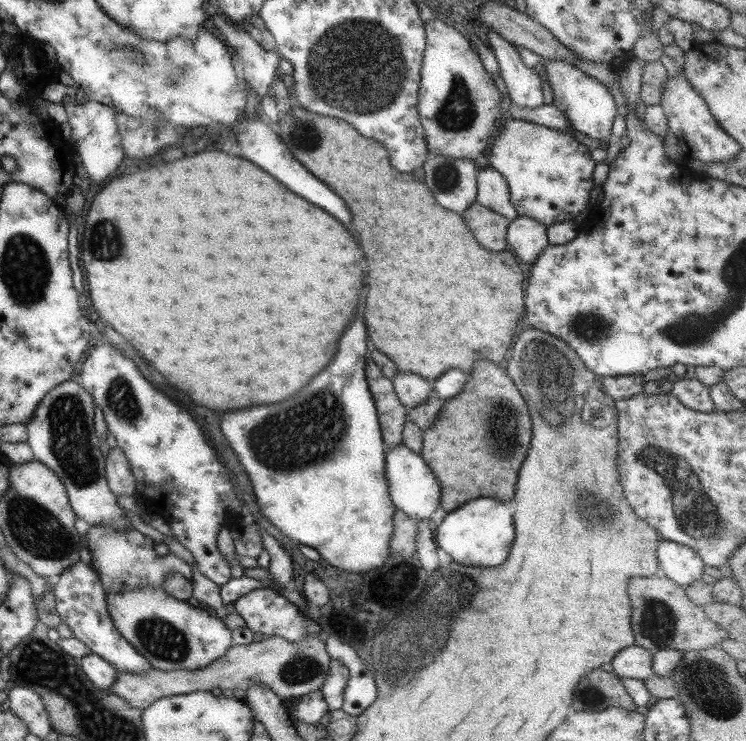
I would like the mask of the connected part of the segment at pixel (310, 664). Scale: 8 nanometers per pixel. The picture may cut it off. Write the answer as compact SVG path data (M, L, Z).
M279 636L263 637L262 641L252 644L232 645L228 652L224 653L218 660L210 663L208 666L198 670L178 669L173 671L161 671L160 669L151 668L143 673L118 672L114 684L109 686L112 694L117 694L123 698L132 708L144 710L150 704L154 704L156 700L168 697L183 695L184 693L196 692L204 690L211 692L214 688L221 690L248 690L253 684L263 684L269 690L277 694L283 701L290 698L301 697L309 692L319 690L326 682L330 674L331 656L327 653L327 648L318 636L305 636L300 642L288 642Z

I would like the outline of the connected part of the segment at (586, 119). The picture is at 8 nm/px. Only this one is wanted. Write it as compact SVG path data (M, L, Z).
M559 58L546 60L545 69L549 84L554 91L553 106L566 115L571 126L578 132L585 134L592 140L609 142L611 136L614 136L612 134L612 123L617 115L617 107L614 97L606 85L586 75L574 63Z

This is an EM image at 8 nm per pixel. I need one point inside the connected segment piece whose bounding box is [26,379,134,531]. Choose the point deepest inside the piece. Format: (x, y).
(61, 434)

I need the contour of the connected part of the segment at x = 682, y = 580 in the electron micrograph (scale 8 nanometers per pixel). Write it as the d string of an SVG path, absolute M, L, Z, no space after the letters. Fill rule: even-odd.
M662 538L657 548L661 575L681 587L700 580L704 573L705 562L690 547Z

